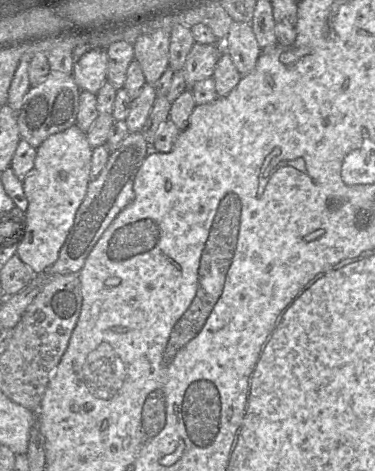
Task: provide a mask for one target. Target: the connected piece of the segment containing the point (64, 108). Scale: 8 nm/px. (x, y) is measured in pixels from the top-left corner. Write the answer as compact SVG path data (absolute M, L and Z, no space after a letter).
M52 72L26 94L22 107L17 112L17 122L21 139L38 148L49 136L62 132L76 124L80 92L72 74Z

